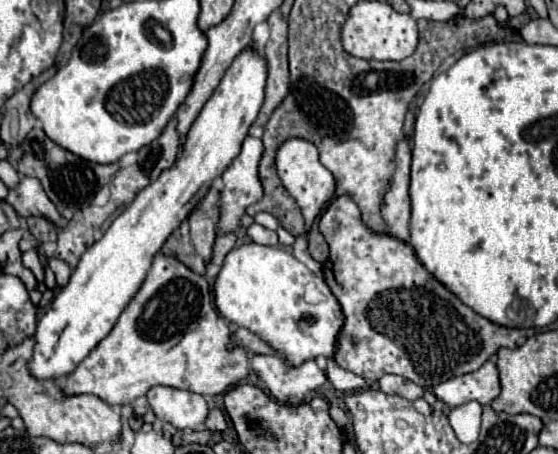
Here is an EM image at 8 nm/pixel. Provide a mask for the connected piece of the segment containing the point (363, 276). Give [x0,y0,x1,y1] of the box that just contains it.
[319,196,527,388]

